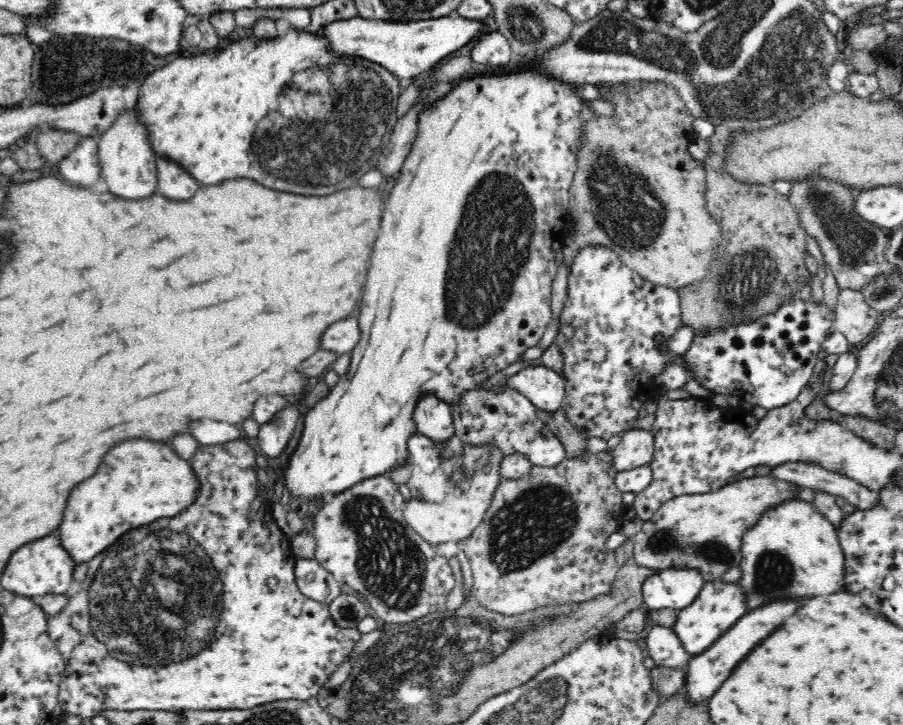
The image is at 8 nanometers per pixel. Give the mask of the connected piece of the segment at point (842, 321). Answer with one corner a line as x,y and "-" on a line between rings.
839,288
837,300
832,330
842,333
854,348
876,328
879,312
864,301
862,292
853,288

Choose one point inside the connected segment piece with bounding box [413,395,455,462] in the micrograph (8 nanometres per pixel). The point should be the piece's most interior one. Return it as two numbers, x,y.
432,417

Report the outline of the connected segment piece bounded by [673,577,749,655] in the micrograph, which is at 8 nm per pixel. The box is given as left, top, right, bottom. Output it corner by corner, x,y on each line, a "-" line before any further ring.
722,577
708,581
690,606
677,611
673,631
690,655
701,654
711,648
729,628
734,626
735,622
749,611
746,604
746,593
738,582
726,582
722,580

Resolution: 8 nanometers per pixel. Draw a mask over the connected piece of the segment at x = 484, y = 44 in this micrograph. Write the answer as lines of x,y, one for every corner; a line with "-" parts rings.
498,31
482,34
471,52
477,65
502,66
514,59
511,44

